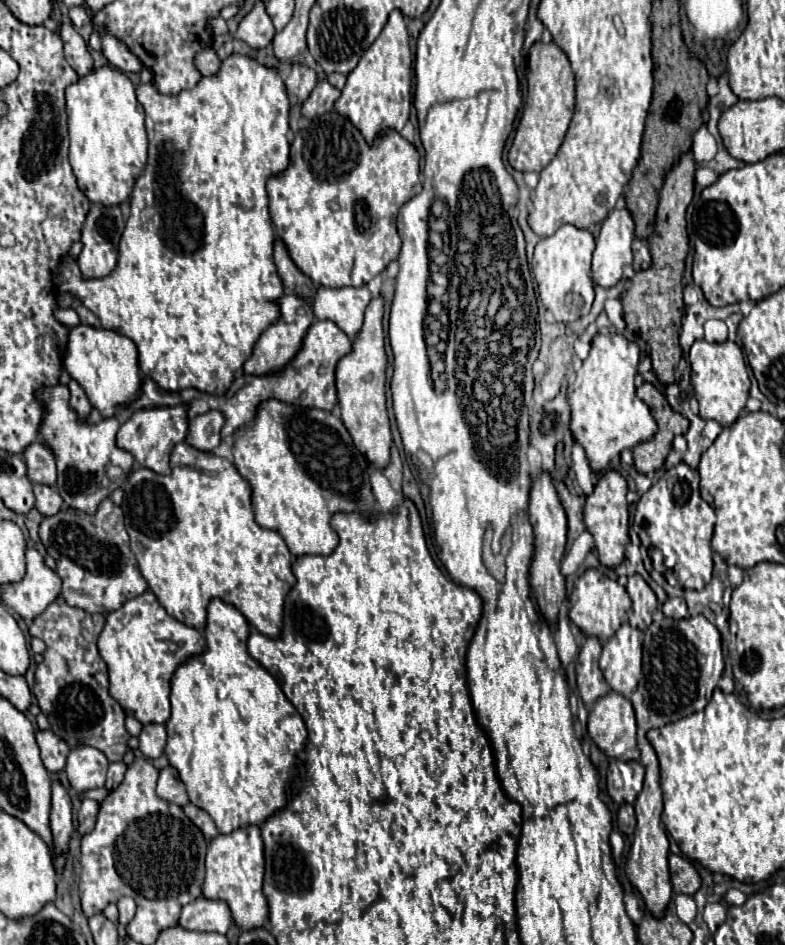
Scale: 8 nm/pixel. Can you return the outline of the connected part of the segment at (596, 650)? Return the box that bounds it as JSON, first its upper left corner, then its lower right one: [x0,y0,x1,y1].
[575,635,611,705]

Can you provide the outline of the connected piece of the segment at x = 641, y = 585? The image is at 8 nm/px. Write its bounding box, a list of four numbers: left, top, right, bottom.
[627,573,657,631]

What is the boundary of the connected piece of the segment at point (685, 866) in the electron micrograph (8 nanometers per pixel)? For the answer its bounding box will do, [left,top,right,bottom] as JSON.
[671,855,701,895]

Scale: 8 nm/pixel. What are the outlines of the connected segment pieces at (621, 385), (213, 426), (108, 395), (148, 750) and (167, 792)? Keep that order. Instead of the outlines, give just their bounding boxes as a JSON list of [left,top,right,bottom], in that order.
[[569,333,657,471],[185,411,225,453],[63,325,141,419],[139,725,167,759],[157,767,189,807]]

